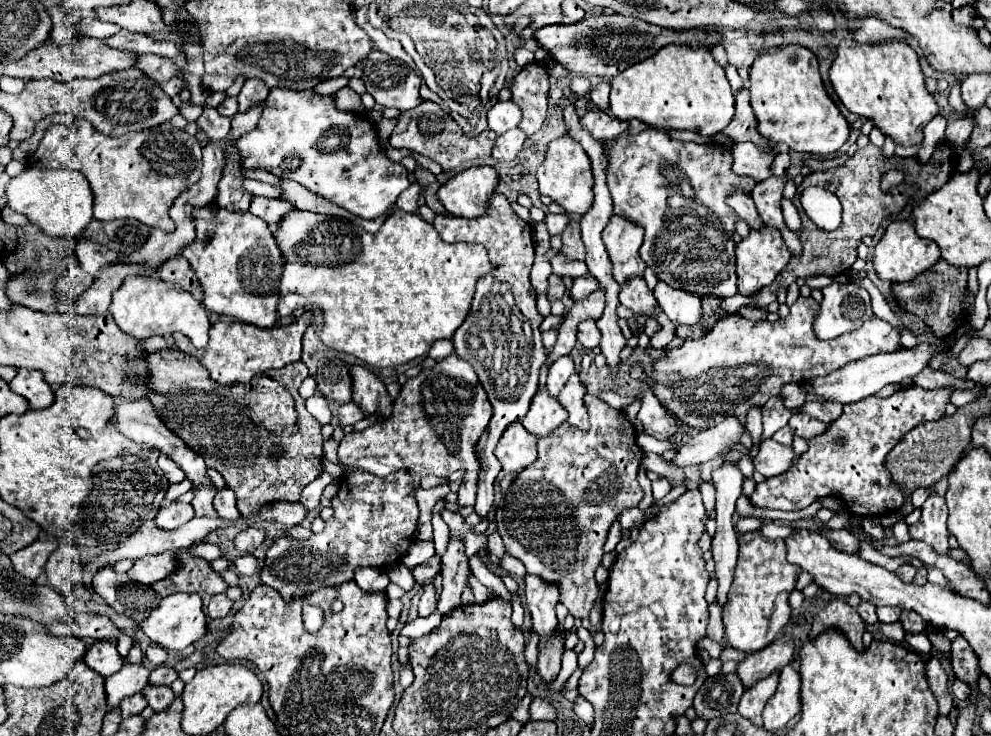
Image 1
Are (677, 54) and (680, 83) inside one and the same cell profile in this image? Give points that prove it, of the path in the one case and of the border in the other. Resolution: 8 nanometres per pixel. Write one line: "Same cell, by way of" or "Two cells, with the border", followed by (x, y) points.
Same cell, by way of (682, 69)

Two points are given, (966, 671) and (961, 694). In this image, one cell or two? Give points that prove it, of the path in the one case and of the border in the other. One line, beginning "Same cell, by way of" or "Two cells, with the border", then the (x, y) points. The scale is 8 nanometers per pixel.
Two cells, with the border (953, 678), (960, 679), (961, 681), (967, 683), (967, 685), (970, 685), (973, 693)

